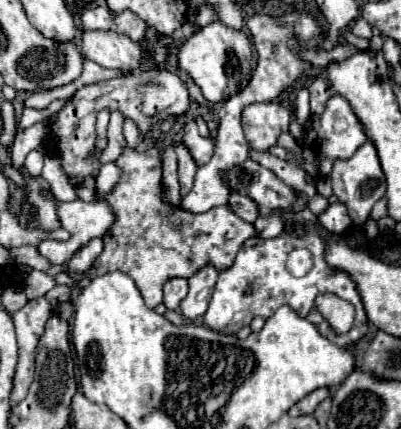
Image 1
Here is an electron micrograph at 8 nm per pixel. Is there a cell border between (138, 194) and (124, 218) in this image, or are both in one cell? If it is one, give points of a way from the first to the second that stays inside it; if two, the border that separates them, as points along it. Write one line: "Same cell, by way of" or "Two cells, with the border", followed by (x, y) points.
Same cell, by way of (124, 204)

